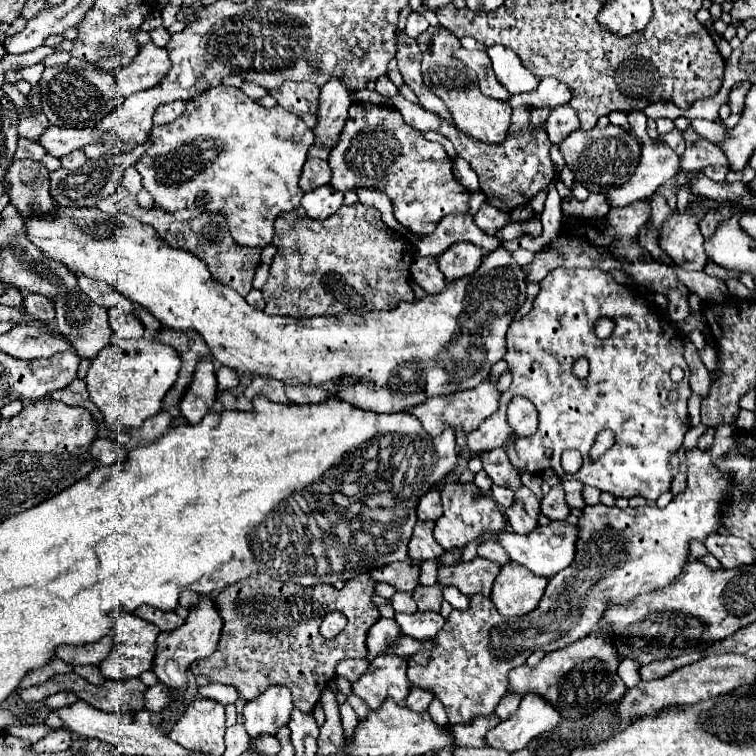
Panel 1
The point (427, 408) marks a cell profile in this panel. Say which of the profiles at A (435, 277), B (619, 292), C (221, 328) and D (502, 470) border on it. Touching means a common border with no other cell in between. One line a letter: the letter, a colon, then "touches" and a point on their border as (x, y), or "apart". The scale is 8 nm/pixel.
A: apart
B: touches (487, 417)
C: touches (448, 394)
D: apart

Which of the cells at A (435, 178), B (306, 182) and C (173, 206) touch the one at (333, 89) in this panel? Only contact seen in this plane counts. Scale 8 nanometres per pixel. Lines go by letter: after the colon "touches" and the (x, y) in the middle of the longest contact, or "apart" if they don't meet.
A: touches (341, 129)
B: touches (318, 157)
C: touches (314, 142)

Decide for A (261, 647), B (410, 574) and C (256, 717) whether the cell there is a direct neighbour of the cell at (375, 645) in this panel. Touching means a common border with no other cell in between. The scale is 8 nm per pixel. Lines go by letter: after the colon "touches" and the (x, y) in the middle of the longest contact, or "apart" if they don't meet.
A: touches (365, 637)
B: apart
C: apart

